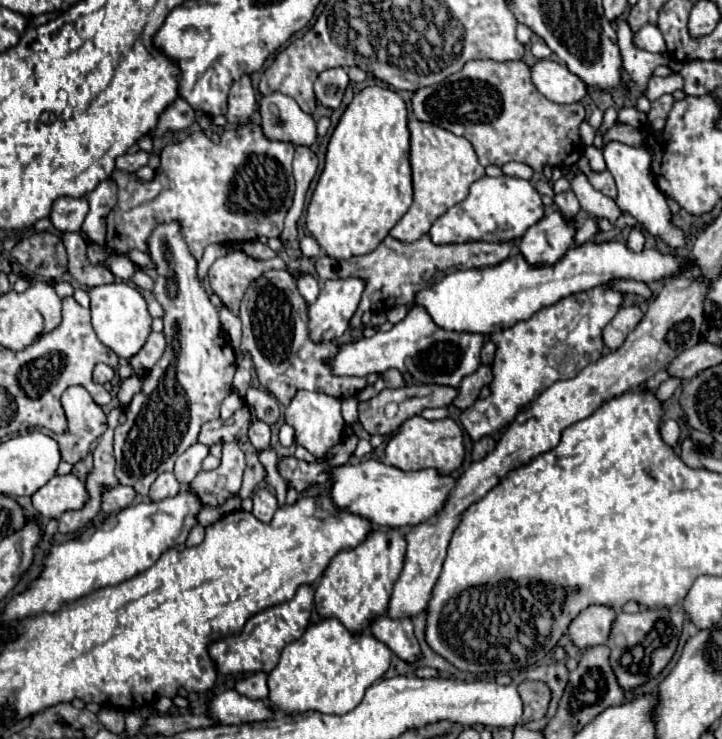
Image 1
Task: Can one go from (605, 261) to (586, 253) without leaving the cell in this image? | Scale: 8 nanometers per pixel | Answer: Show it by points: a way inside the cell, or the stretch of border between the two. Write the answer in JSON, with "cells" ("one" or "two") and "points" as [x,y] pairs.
{"cells":"one","points":[[597,254]]}

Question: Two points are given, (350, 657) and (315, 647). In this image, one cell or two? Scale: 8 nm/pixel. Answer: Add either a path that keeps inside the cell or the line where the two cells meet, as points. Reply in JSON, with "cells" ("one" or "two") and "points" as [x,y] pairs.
{"cells":"one","points":[[333,651]]}

